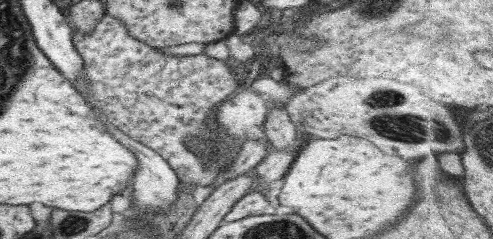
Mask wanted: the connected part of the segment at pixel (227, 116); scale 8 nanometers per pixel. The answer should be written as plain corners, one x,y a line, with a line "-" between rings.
249,89
241,91
240,93
233,96
231,99
226,99
216,108
217,121
220,126
225,126
223,130
225,134
229,135
229,138
233,140
260,140
264,138
264,130
262,129
262,124
264,118
266,117
266,112
268,108
264,97
261,93
254,92

